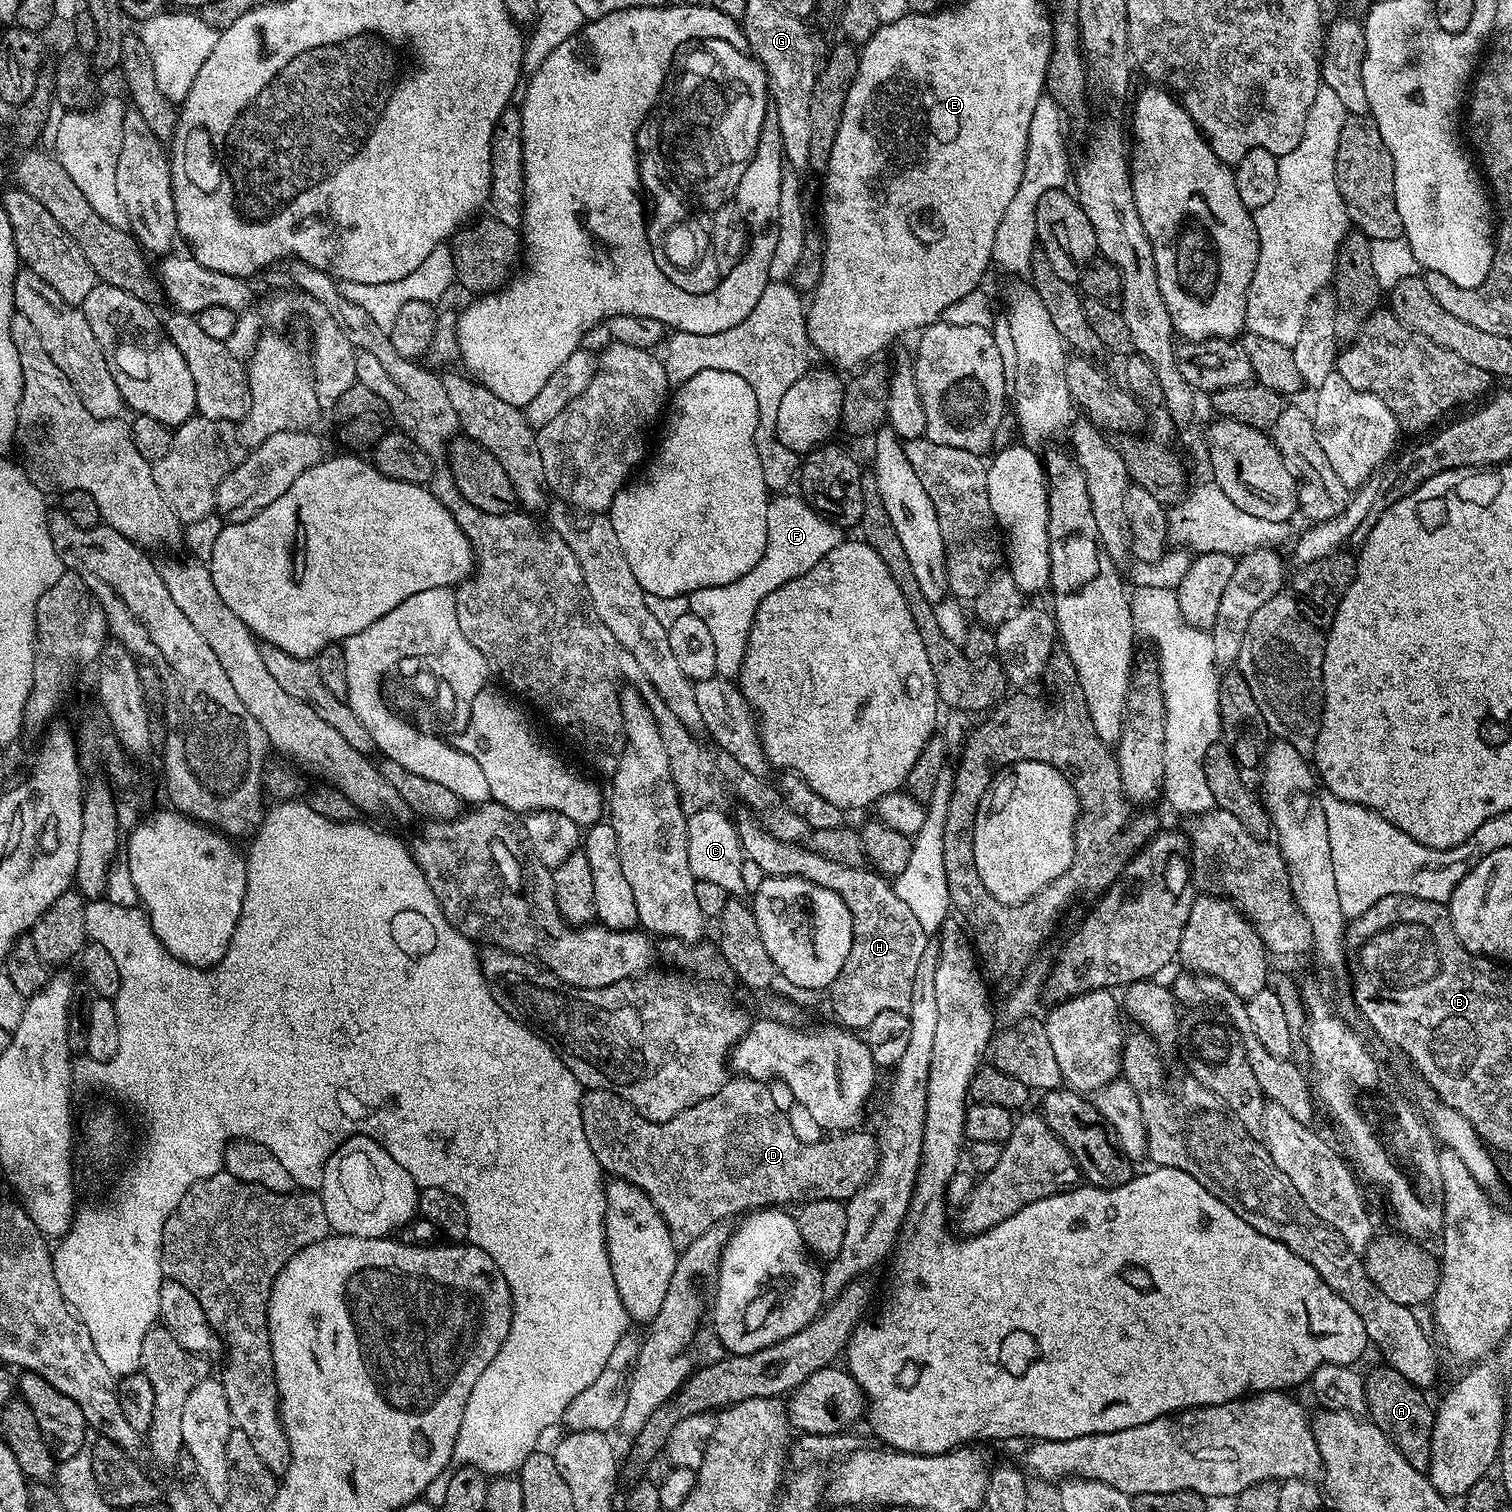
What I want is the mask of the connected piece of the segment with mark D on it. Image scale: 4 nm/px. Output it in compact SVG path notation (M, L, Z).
M749 1076L728 1079L718 1094L682 1110L682 1114L666 1122L648 1120L638 1114L630 1102L601 1088L581 1095L580 1113L586 1142L590 1142L590 1150L594 1150L601 1169L610 1172L611 1177L638 1186L652 1199L680 1250L690 1246L694 1238L706 1234L710 1226L727 1221L727 1216L765 1207L764 1196L772 1196L771 1203L776 1206L785 1205L786 1200L802 1195L807 1188L828 1198L847 1198L864 1185L876 1168L876 1138L871 1131L852 1130L837 1135L840 1136L837 1140L825 1138L816 1144L798 1142L788 1114L774 1106L769 1085L762 1080L751 1080Z

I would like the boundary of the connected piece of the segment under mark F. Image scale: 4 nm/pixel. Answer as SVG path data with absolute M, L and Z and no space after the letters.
M776 494L769 499L766 510L766 550L760 561L745 576L726 586L694 590L686 597L687 611L702 618L702 622L706 622L706 627L710 629L714 641L716 670L725 678L739 677L748 645L748 631L762 598L766 598L766 594L774 594L778 586L818 566L818 562L822 562L822 558L830 554L830 550L842 543L839 523L817 512L799 495L792 495Z

